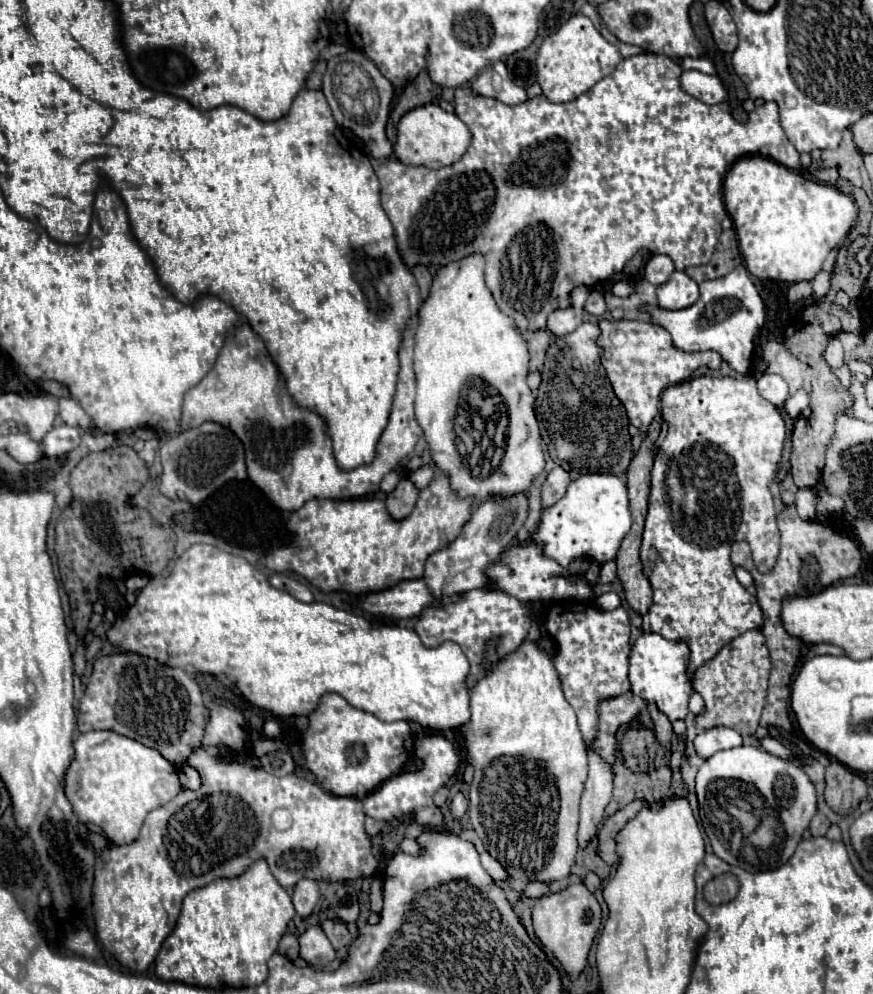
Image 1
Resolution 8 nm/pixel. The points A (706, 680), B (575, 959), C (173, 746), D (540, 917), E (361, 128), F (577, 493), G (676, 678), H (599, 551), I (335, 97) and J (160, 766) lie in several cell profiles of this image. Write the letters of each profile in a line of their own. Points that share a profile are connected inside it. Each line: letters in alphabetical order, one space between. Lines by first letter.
A
B D
C
E I
F H
G
J

